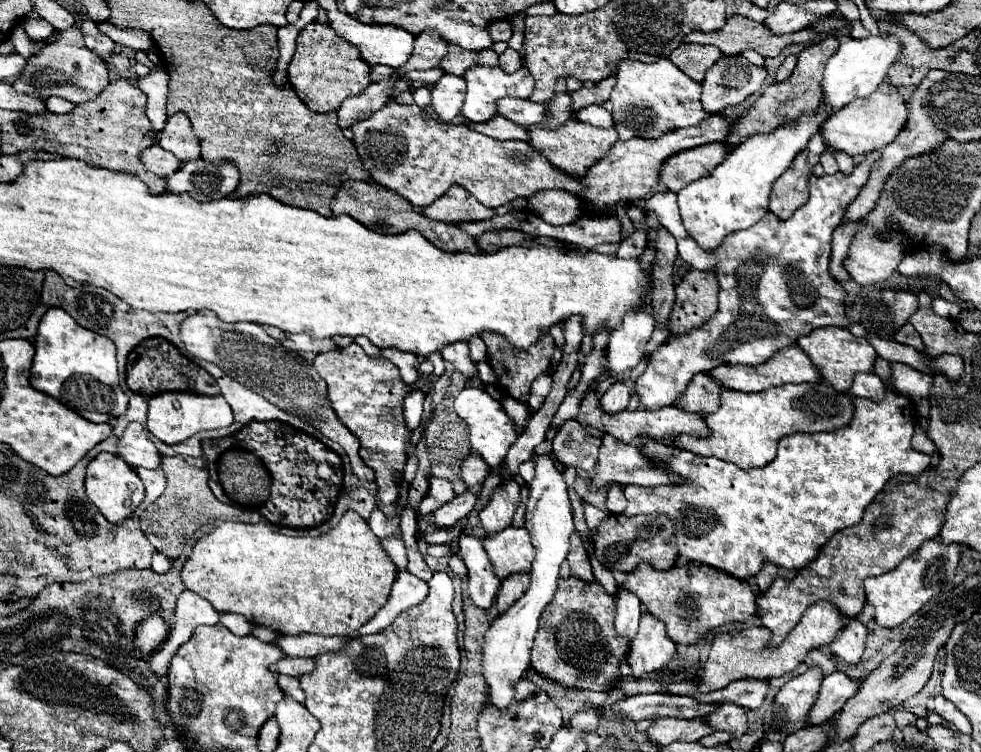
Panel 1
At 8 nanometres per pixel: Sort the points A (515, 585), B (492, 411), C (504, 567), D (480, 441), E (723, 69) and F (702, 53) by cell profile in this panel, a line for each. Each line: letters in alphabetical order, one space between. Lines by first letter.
A
B D
C
E
F

